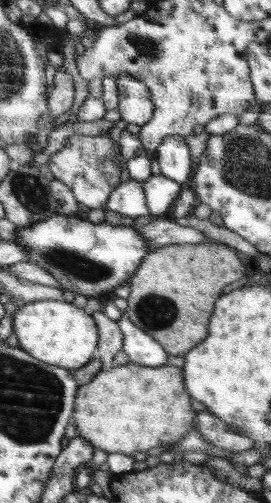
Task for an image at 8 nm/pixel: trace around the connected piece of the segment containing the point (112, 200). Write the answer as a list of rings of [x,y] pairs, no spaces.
[[[131,179],[125,181],[124,184],[119,184],[111,192],[106,208],[130,218],[146,216],[149,212],[143,185]]]

